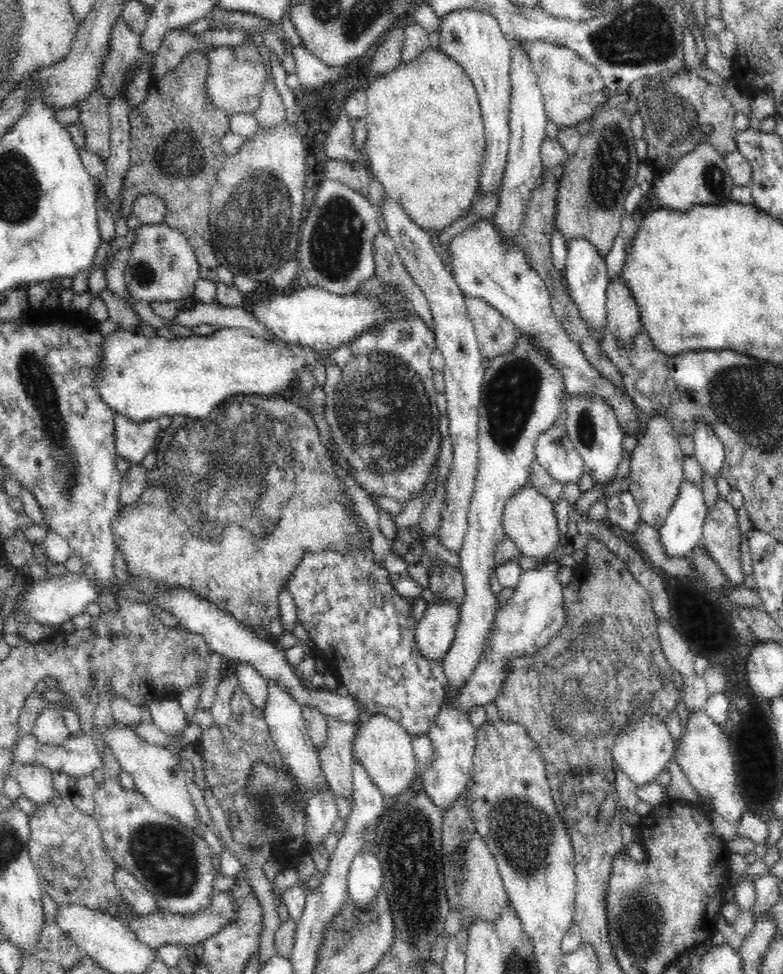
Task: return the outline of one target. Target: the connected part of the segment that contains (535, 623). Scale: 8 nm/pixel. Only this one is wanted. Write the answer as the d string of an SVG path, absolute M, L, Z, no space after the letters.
M556 561L542 563L539 569L524 572L515 586L514 596L500 603L494 610L494 618L482 652L478 656L478 664L474 666L472 675L462 685L452 687L448 682L444 688L443 702L450 701L464 715L473 713L477 706L485 707L498 698L509 673L509 664L514 659L536 656L560 632L566 622L564 587L557 579L559 564Z

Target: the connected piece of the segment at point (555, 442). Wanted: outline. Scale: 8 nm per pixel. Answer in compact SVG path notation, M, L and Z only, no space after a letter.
M562 423L546 430L538 438L535 447L538 463L554 480L564 485L568 482L577 483L586 470L581 455L567 437Z

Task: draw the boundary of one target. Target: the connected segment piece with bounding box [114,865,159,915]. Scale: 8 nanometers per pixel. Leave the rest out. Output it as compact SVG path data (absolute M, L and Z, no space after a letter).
M116 866L114 883L120 890L124 902L128 903L136 913L150 915L159 910L155 897L126 868Z

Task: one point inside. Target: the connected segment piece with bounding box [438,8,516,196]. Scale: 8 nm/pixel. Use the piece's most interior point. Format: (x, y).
(473, 38)

